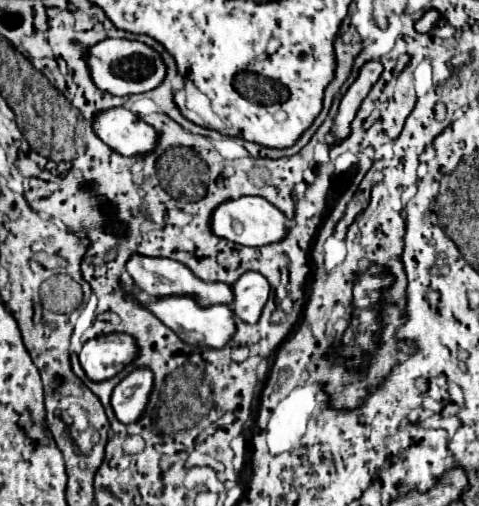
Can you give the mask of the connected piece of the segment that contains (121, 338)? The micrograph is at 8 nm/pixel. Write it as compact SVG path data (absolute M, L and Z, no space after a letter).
M112 333L86 341L80 351L80 363L92 381L104 381L118 375L136 355L140 351L136 351L136 339L132 335Z

